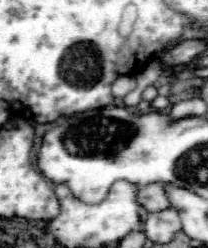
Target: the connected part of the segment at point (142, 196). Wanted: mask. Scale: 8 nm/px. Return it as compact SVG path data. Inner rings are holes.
M151 183L151 185L139 187L137 201L147 211L161 211L161 209L169 209L171 207L167 197L165 197L165 189L159 183Z

